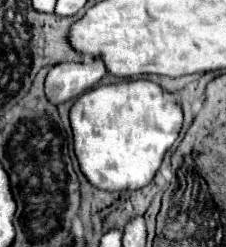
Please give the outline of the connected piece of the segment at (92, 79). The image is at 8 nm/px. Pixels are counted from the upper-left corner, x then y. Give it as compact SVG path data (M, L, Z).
M100 57L90 59L88 63L58 63L46 77L46 97L54 105L76 99L78 95L94 87L106 73L108 69Z

